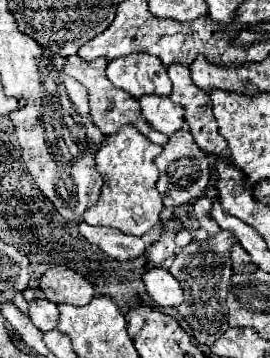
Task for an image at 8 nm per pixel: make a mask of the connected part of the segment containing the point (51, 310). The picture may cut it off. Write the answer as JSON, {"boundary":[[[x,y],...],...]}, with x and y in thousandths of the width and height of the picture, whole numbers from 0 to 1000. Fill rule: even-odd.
{"boundary":[[[126,832],[104,844],[104,883],[141,922],[200,922],[215,899],[215,860],[170,832]]]}

